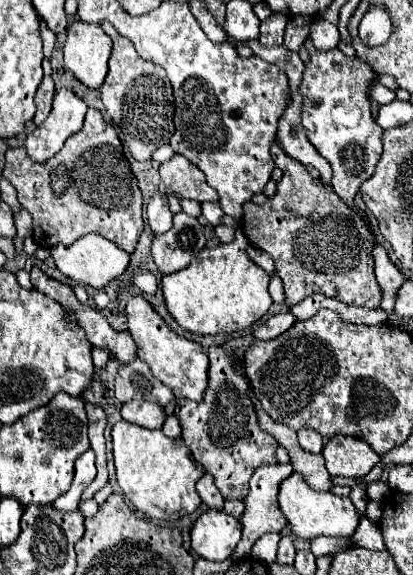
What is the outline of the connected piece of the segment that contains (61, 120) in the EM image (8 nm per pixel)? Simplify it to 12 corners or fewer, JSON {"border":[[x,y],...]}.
{"border":[[57,90],[49,116],[27,136],[29,158],[45,162],[81,130],[87,104]]}

